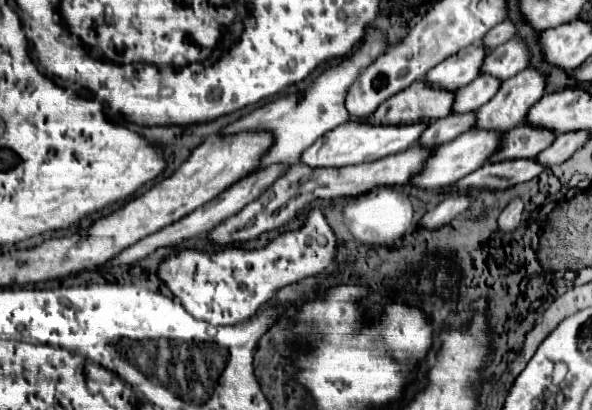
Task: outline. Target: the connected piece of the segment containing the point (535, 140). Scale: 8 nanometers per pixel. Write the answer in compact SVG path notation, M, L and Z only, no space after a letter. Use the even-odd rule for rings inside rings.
M520 125L504 135L502 147L492 157L492 161L504 161L504 159L518 159L518 157L536 157L542 153L552 141L556 139L556 131L546 127L530 127Z

